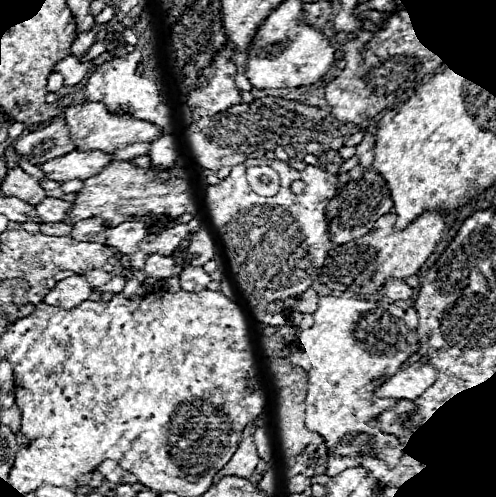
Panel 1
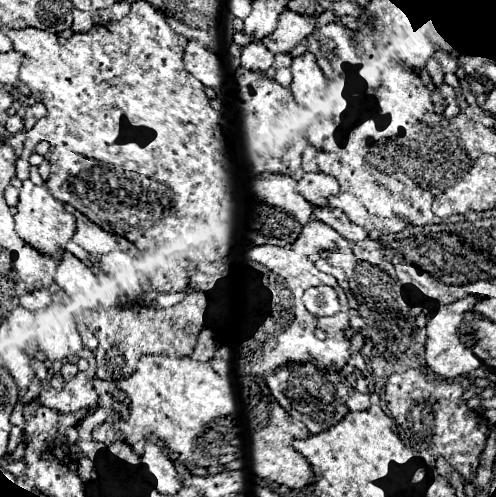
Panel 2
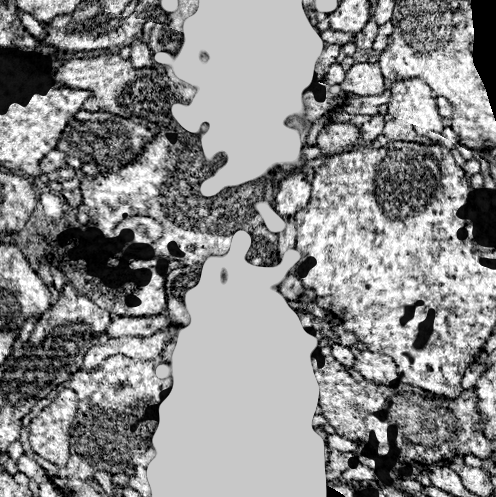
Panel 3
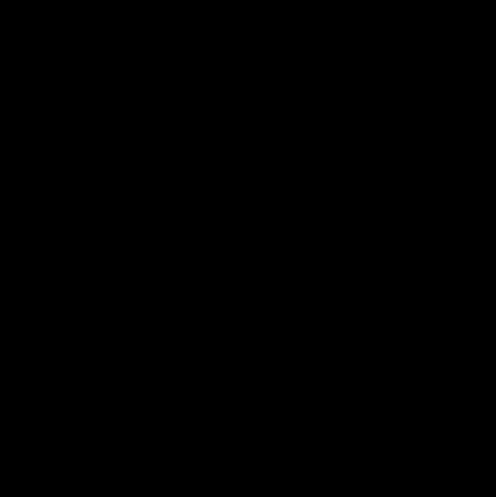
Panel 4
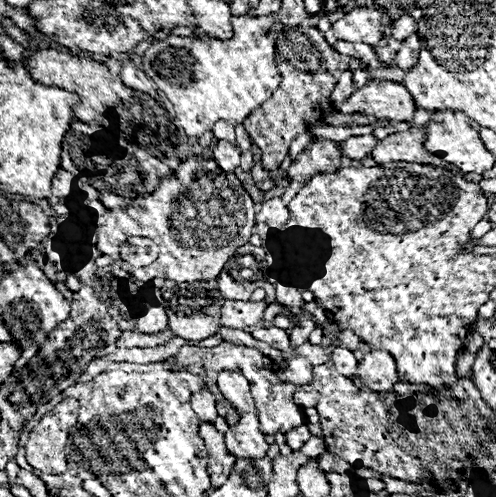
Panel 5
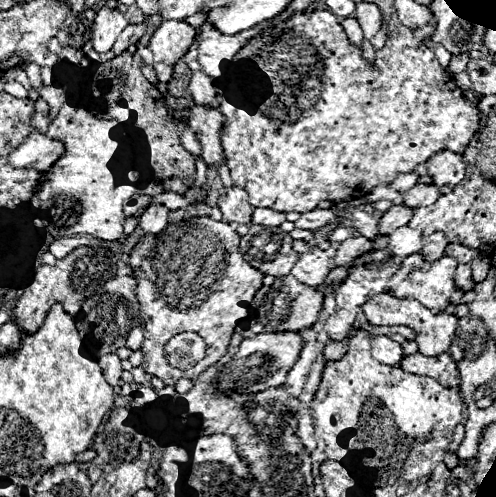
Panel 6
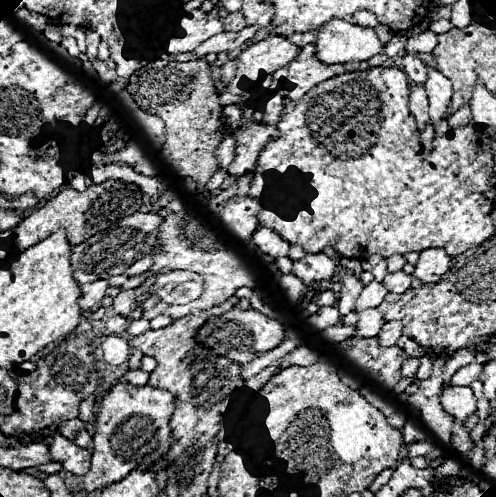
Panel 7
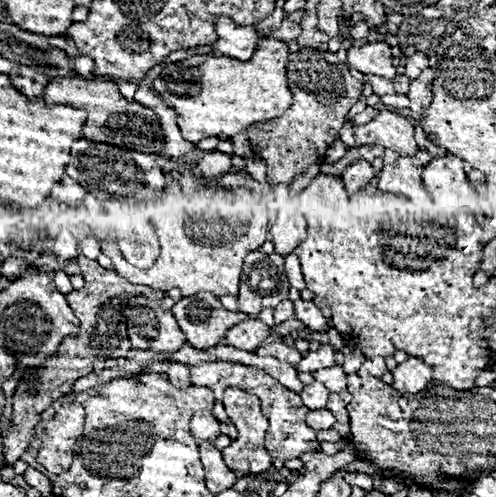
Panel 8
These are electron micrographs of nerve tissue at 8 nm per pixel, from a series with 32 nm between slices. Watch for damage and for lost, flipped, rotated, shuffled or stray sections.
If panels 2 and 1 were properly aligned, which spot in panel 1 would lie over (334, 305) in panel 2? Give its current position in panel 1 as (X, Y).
(266, 169)

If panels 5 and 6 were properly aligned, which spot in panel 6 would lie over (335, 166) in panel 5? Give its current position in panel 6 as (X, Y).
(216, 114)

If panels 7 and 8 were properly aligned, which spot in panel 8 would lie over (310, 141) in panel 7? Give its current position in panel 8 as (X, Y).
(377, 223)

